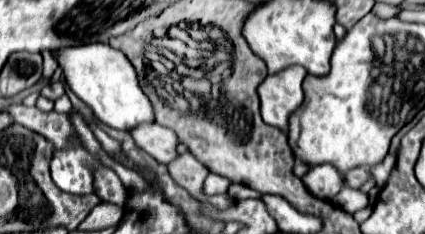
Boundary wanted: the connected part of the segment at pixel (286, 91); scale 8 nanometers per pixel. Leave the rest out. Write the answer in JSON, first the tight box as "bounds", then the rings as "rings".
{"bounds":[258,65,306,131],"rings":[[[294,65],[276,75],[268,75],[260,83],[258,87],[260,109],[262,109],[262,119],[268,125],[288,131],[290,115],[304,103],[304,91],[302,91],[304,77],[306,69]]]}

